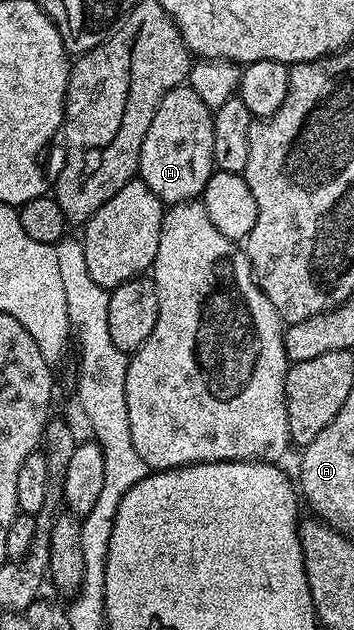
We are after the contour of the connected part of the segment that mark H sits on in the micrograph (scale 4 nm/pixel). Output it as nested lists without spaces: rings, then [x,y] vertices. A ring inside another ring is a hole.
[[[189,85],[172,88],[160,101],[156,117],[152,117],[148,133],[144,133],[144,145],[140,145],[138,175],[163,204],[189,203],[201,196],[208,177],[216,170],[212,157],[213,128],[214,111],[200,101]]]

